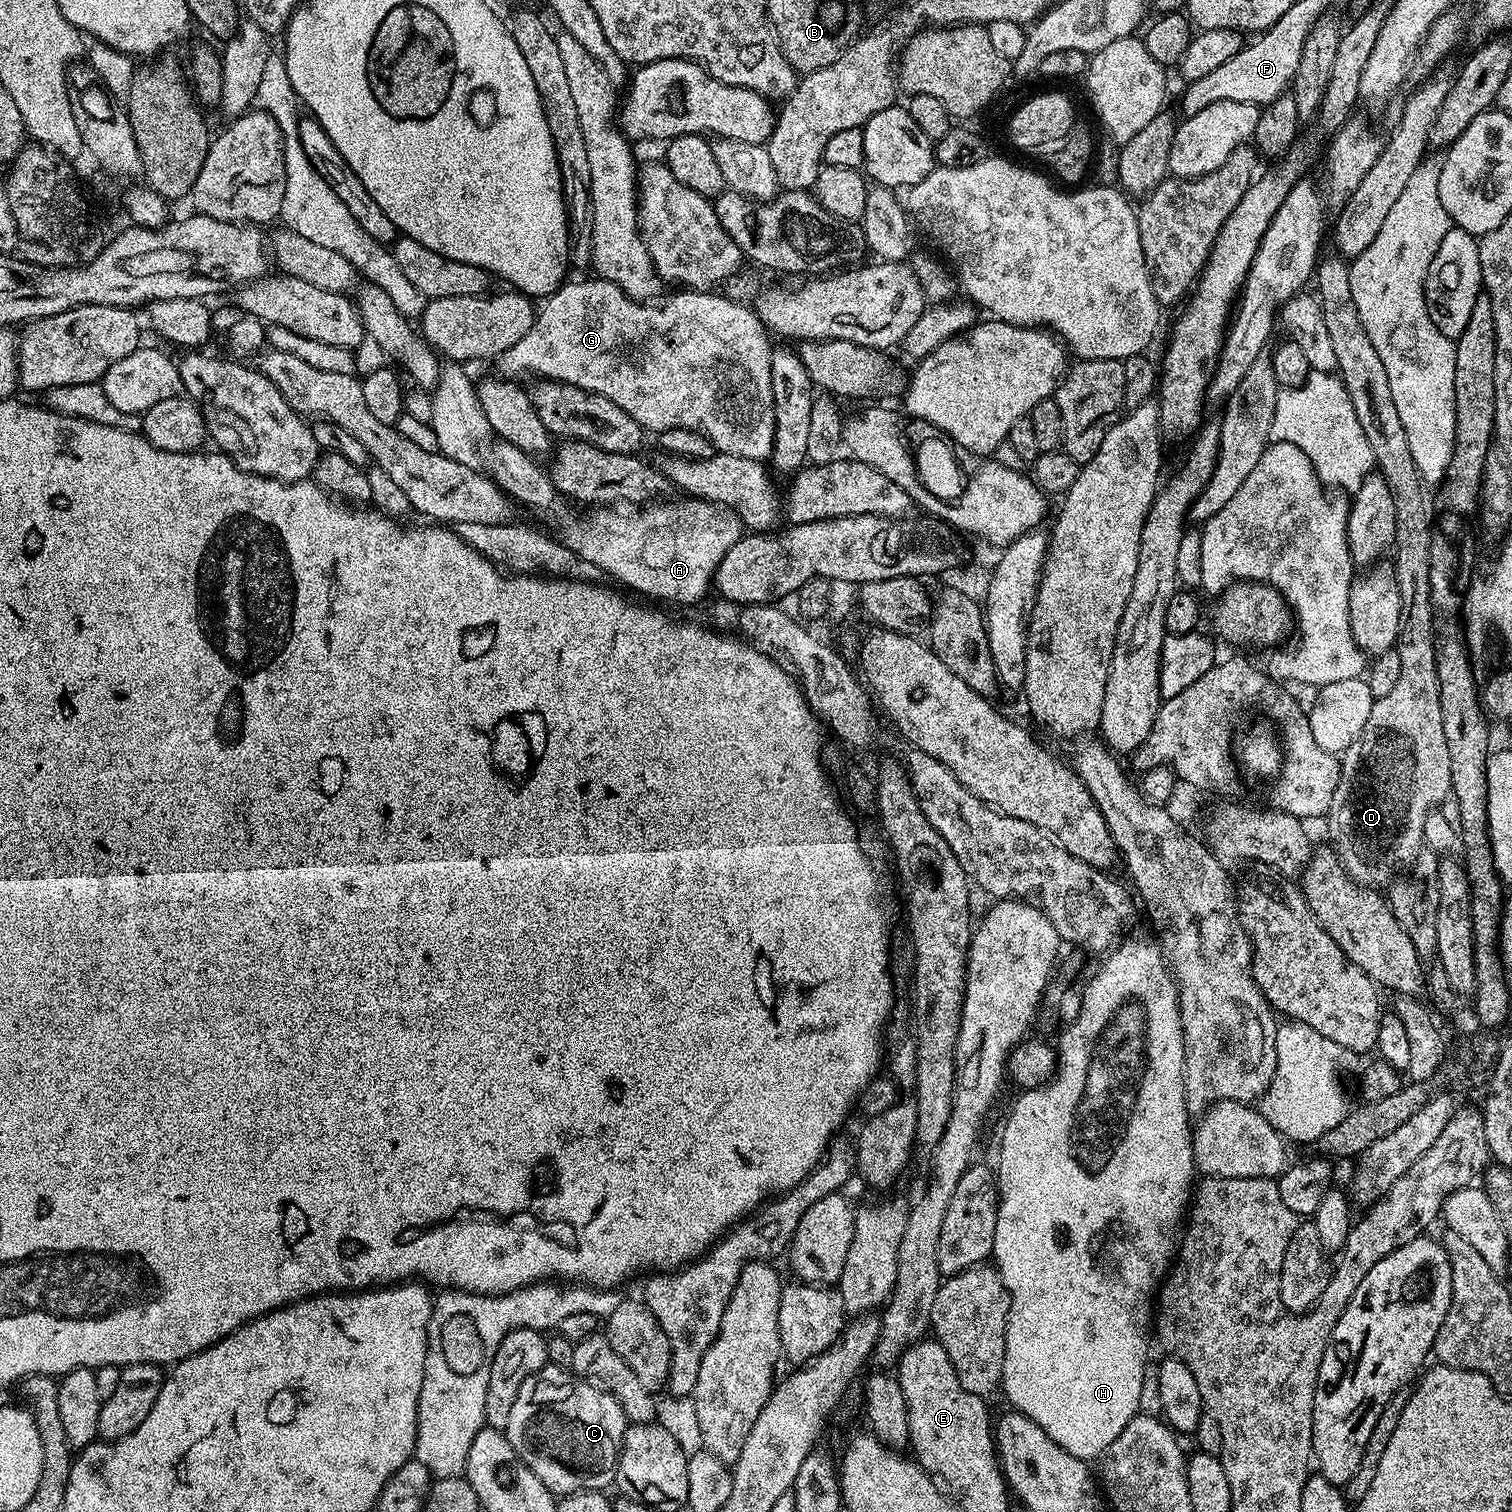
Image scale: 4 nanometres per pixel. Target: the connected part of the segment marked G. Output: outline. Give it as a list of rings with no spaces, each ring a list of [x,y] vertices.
[[[591,278],[592,280],[576,280],[560,285],[557,292],[539,305],[536,313],[536,321],[530,326],[526,338],[522,342],[514,342],[510,350],[506,350],[501,356],[495,357],[494,365],[501,377],[516,378],[512,376],[524,376],[527,372],[533,372],[536,378],[545,381],[557,380],[560,384],[569,384],[575,388],[581,388],[587,392],[598,394],[602,398],[608,398],[614,402],[614,406],[622,406],[634,422],[638,422],[641,428],[649,433],[659,434],[675,428],[685,428],[702,433],[712,443],[717,453],[725,452],[738,458],[750,458],[761,462],[767,461],[772,454],[774,446],[774,394],[770,390],[770,358],[772,353],[769,345],[752,344],[752,328],[759,329],[761,322],[759,316],[747,303],[729,298],[727,295],[715,296],[712,290],[676,290],[673,296],[665,295],[651,302],[635,300],[625,294],[618,285],[609,280]]]

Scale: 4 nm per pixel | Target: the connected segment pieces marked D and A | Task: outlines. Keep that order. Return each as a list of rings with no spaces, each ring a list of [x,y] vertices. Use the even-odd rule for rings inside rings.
[[[1325,255],[1317,263],[1314,292],[1326,330],[1330,330],[1338,377],[1373,451],[1375,467],[1386,478],[1394,498],[1394,567],[1398,594],[1402,594],[1396,649],[1402,671],[1394,690],[1386,698],[1374,700],[1361,736],[1342,753],[1338,790],[1334,790],[1326,823],[1328,836],[1333,840],[1331,851],[1340,859],[1348,877],[1363,887],[1380,890],[1393,883],[1395,872],[1403,864],[1411,865],[1417,859],[1420,848],[1425,847],[1423,831],[1428,816],[1441,807],[1444,799],[1449,799],[1452,790],[1450,746],[1442,730],[1442,702],[1436,673],[1438,626],[1432,622],[1434,609],[1430,598],[1430,546],[1434,533],[1428,500],[1424,497],[1426,484],[1420,479],[1414,454],[1410,454],[1410,442],[1402,418],[1398,418],[1394,394],[1390,394],[1386,366],[1382,366],[1382,358],[1378,358],[1378,350],[1374,350],[1374,342],[1370,342],[1370,334],[1362,326],[1358,306],[1354,306],[1349,261],[1331,255]]]
[[[682,498],[673,504],[652,502],[641,507],[633,516],[623,516],[623,511],[613,510],[608,506],[600,506],[589,514],[585,520],[577,522],[576,526],[565,536],[562,542],[570,551],[576,553],[581,561],[593,564],[604,572],[609,572],[616,580],[621,580],[628,588],[641,592],[644,596],[653,596],[656,600],[677,600],[680,604],[696,606],[713,587],[716,568],[732,546],[739,542],[742,535],[742,525],[738,517],[728,508],[712,504],[708,500]]]

